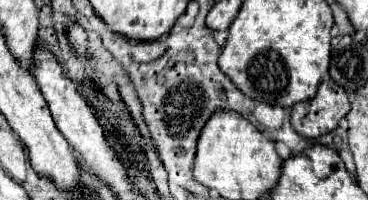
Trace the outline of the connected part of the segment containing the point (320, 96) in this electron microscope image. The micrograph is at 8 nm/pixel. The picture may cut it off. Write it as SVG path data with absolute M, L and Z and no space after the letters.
M324 79L316 97L292 107L292 127L304 137L320 137L338 127L338 121L348 113L348 107L350 101L346 91L338 83L332 83L332 79Z

